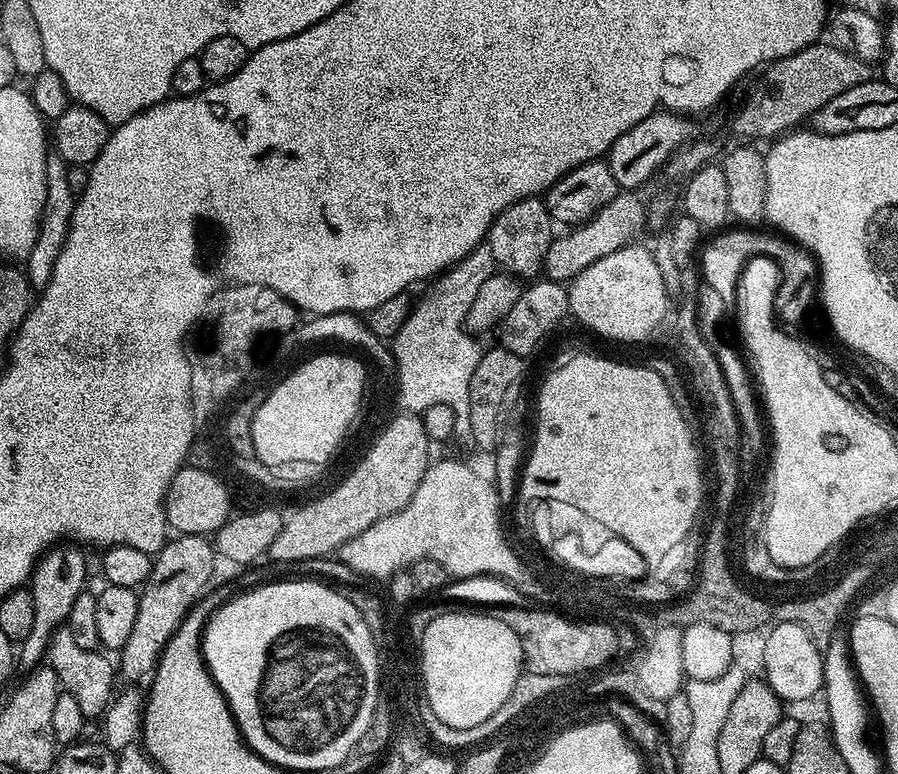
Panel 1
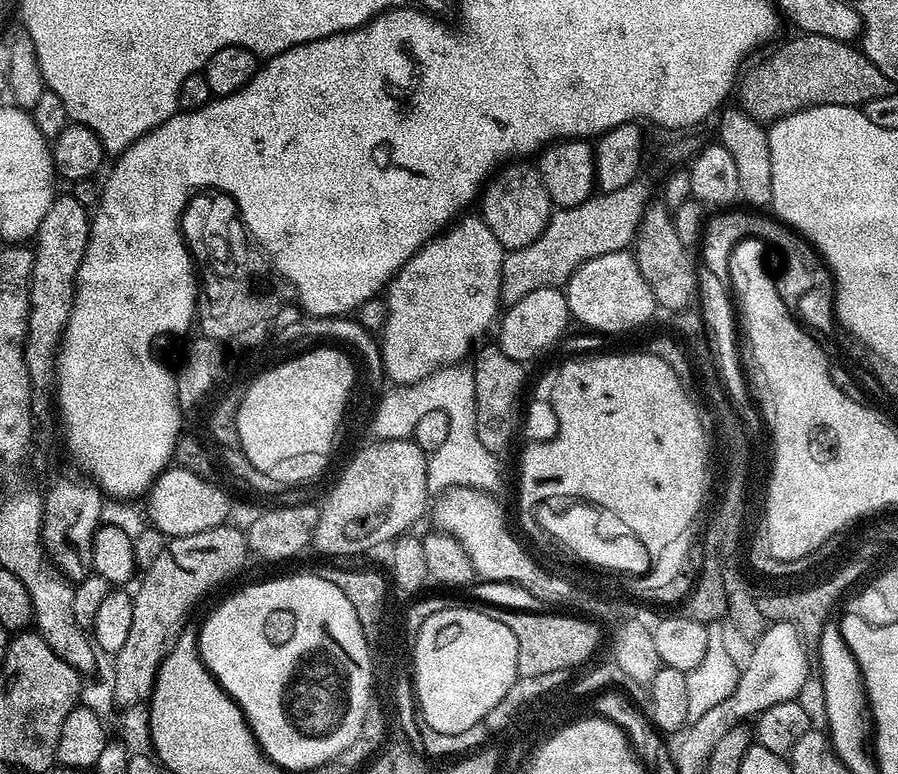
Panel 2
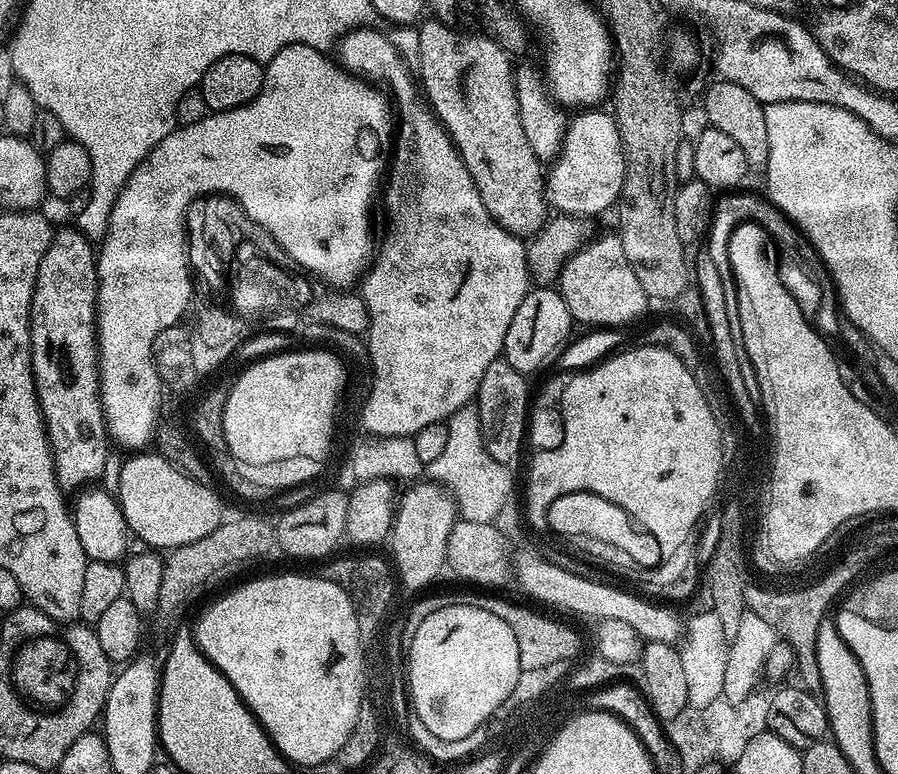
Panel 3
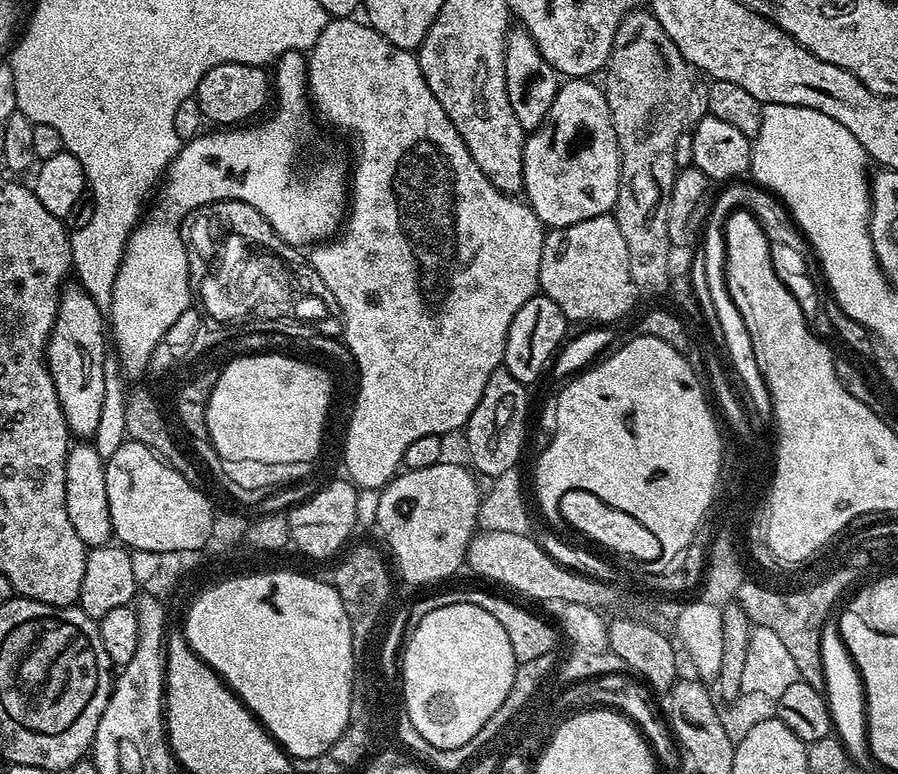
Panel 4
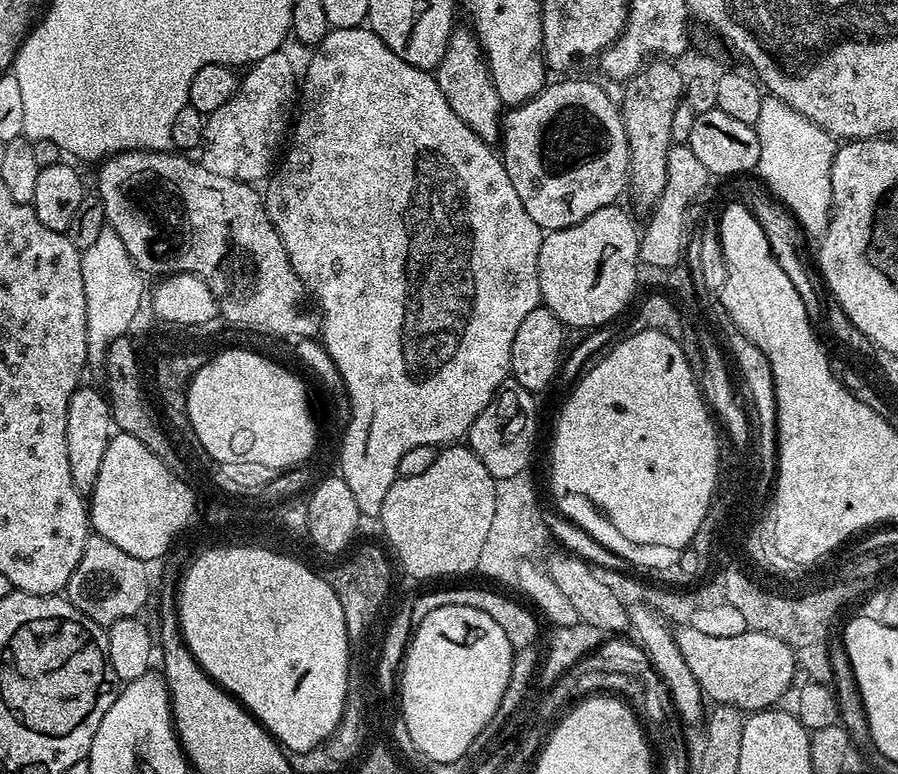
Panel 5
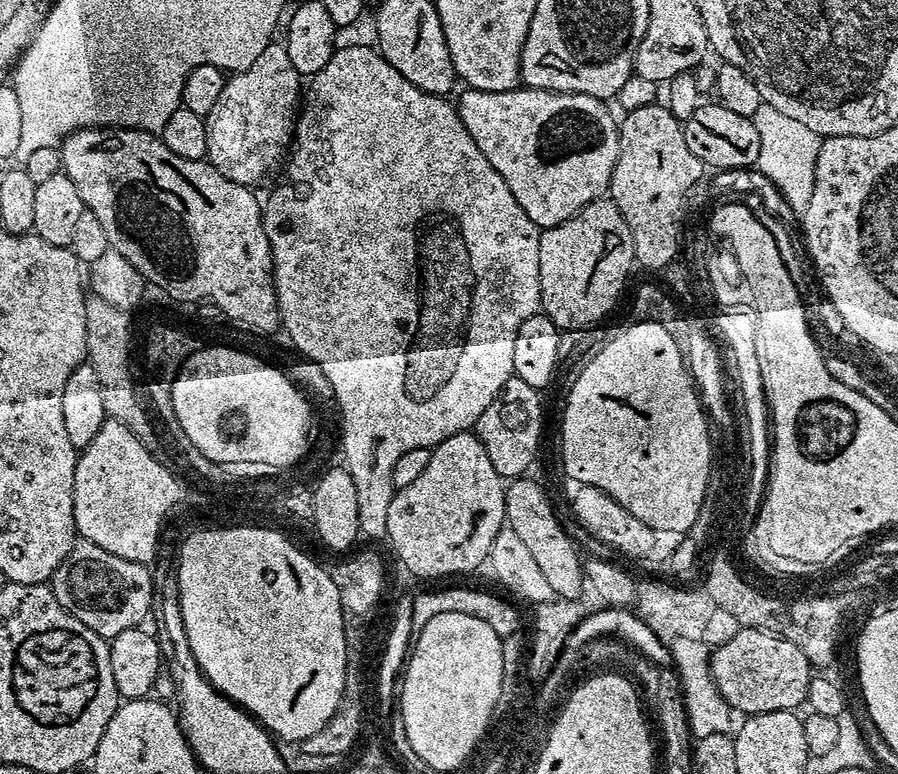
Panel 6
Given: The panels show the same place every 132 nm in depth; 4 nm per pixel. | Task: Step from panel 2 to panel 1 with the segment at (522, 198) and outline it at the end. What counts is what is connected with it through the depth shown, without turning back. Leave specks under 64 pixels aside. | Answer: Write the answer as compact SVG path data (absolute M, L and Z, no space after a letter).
M528 197L511 204L495 217L488 231L486 243L503 271L519 279L528 280L543 269L544 258L549 252L555 232L554 221L543 199Z

